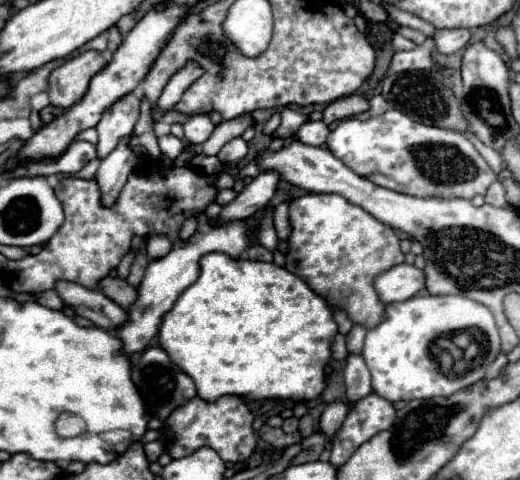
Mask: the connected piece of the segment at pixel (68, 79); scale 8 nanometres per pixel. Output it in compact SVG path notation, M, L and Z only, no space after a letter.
M85 51L75 59L53 69L49 75L49 99L55 107L71 107L87 91L87 83L95 73L107 65L107 59L99 51Z

